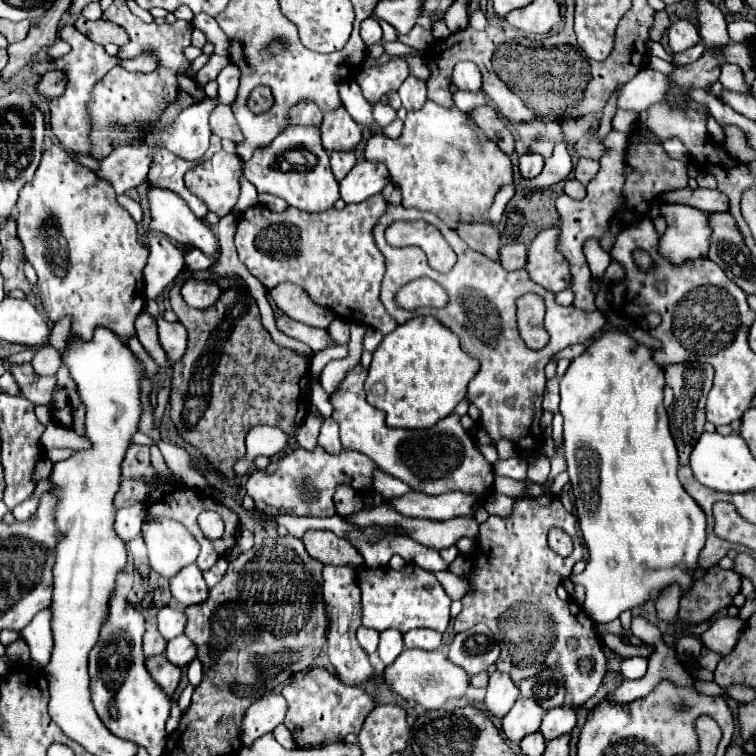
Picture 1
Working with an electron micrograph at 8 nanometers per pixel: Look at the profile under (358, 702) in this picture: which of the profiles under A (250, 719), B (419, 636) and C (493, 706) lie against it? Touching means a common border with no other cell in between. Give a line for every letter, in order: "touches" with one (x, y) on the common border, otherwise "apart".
A: touches (286, 704)
B: apart
C: apart

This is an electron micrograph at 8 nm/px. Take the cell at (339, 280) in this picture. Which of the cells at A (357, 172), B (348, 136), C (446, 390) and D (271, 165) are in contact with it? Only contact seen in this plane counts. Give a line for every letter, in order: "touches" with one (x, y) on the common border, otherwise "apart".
A: touches (363, 200)
B: apart
C: touches (391, 330)
D: touches (309, 211)

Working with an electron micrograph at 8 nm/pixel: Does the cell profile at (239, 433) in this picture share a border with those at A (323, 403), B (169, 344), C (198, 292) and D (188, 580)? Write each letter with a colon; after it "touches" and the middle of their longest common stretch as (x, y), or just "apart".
A: touches (310, 395)
B: touches (187, 340)
C: touches (195, 306)
D: apart

